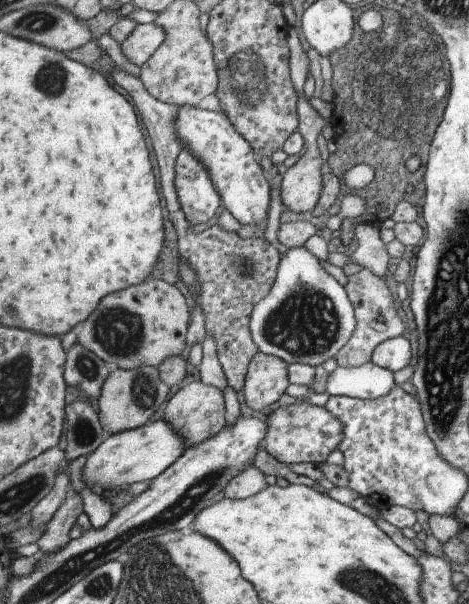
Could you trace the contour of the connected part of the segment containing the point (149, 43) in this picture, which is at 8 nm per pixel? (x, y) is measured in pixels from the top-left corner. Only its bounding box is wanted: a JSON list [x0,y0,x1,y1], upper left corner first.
[118,24,164,66]

